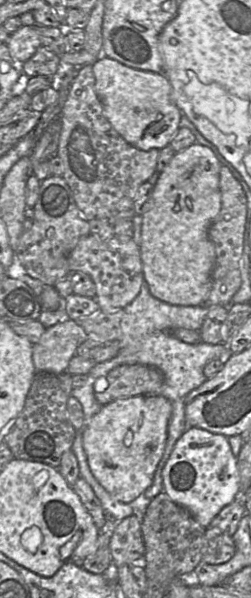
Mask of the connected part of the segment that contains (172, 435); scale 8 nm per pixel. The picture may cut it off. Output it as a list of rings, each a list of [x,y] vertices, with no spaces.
[[[144,281],[139,294],[124,308],[124,316],[121,320],[121,337],[118,340],[120,350],[111,360],[97,363],[87,374],[83,386],[73,388],[71,396],[76,398],[83,408],[84,427],[89,420],[103,407],[96,398],[94,383],[100,377],[106,375],[114,368],[121,365],[140,364],[157,368],[164,377],[164,382],[156,395],[167,398],[172,404],[172,413],[168,424],[167,441],[163,456],[159,461],[153,482],[139,499],[131,502],[139,511],[145,510],[147,504],[158,494],[163,492],[162,470],[179,437],[188,428],[185,419],[185,398],[194,389],[201,386],[207,378],[204,375],[204,367],[211,360],[224,359],[228,356],[228,347],[225,344],[206,344],[200,341],[197,344],[188,344],[171,335],[176,328],[186,328],[199,331],[207,315],[205,305],[179,306],[163,302],[151,295],[147,283]]]

